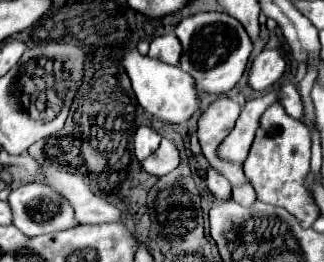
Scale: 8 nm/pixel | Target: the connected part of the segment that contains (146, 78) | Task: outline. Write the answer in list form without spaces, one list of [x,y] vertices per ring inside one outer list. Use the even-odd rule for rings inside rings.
[[[127,50],[125,52],[123,66],[129,74],[129,80],[131,80],[135,96],[137,96],[137,102],[151,116],[157,116],[165,122],[181,124],[181,122],[189,120],[195,114],[195,110],[199,108],[199,98],[197,98],[199,92],[193,86],[193,78],[189,78],[189,74],[185,74],[179,66],[171,66],[171,64],[165,64],[163,60],[143,56],[137,50]]]

